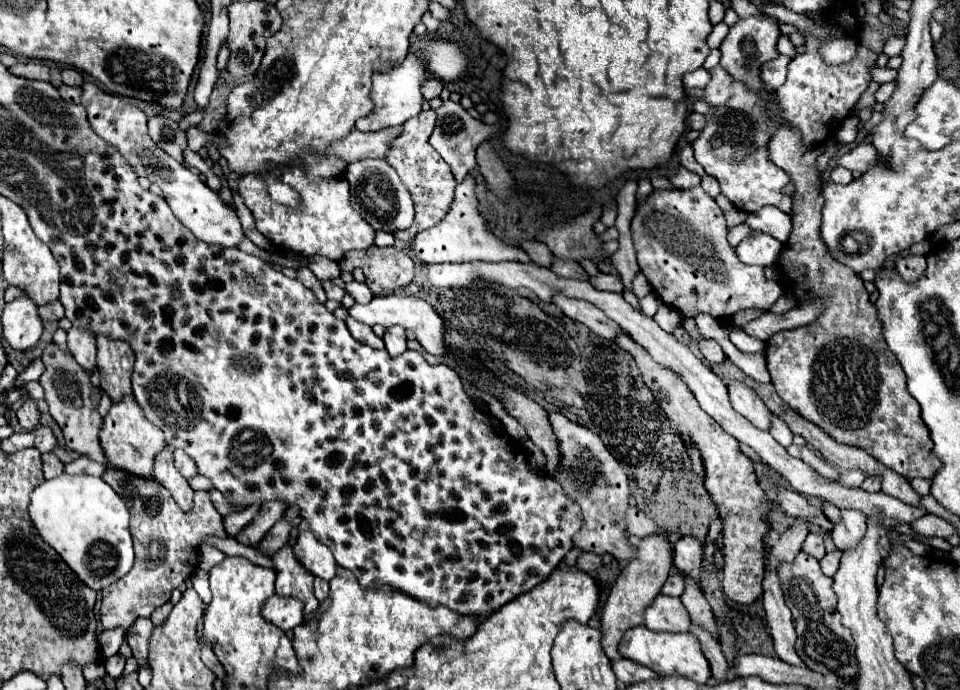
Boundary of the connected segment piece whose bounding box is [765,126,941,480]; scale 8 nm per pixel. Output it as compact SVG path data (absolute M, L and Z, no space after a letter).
M781 126L769 142L771 160L791 176L797 188L791 212L793 232L775 268L781 274L783 290L795 296L797 304L819 296L827 300L827 308L813 324L777 332L765 342L771 384L793 410L837 442L867 450L907 480L933 478L941 462L931 456L929 430L921 420L917 400L907 392L905 372L885 346L877 308L871 304L863 280L835 262L819 238L823 184L815 160L821 152L809 152L799 146L799 140L797 130Z

